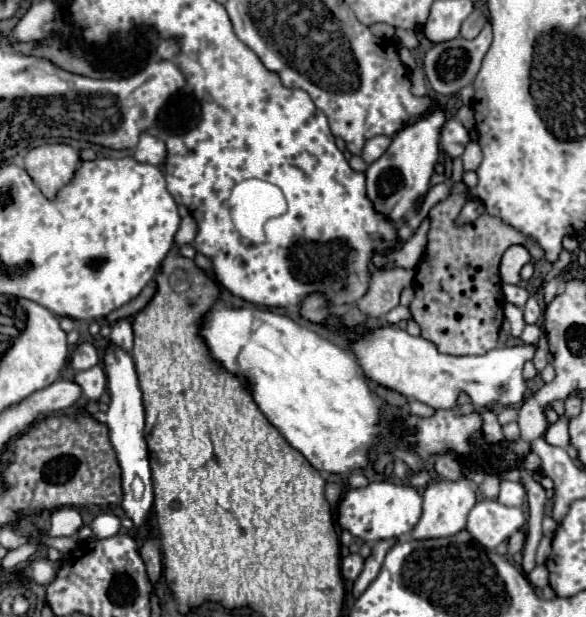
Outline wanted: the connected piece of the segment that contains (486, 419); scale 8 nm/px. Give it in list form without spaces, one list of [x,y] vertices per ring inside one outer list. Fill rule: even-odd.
[[[481,410],[481,418],[483,418],[483,438],[489,446],[495,444],[503,444],[505,442],[505,434],[497,422],[497,416],[493,410]]]

